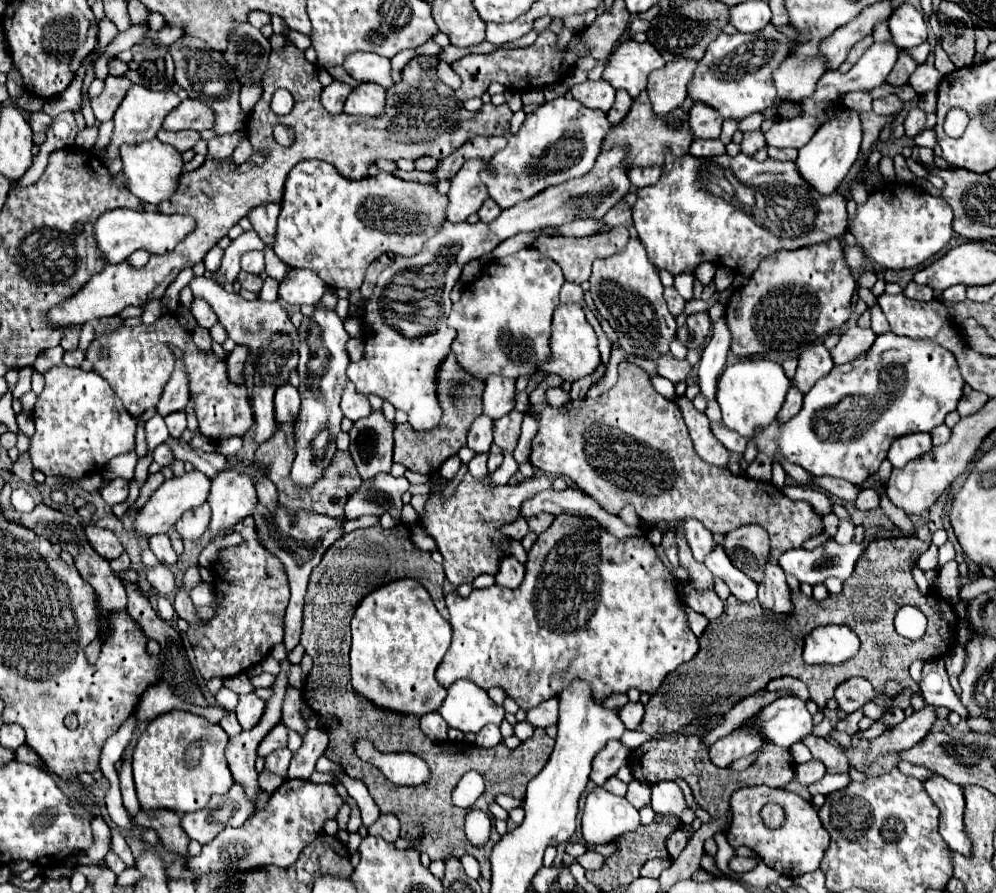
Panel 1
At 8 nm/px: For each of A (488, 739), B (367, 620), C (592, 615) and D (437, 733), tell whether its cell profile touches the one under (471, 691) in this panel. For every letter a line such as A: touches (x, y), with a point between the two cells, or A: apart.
A: touches (487, 724)
B: touches (443, 699)
C: touches (469, 681)
D: touches (443, 718)

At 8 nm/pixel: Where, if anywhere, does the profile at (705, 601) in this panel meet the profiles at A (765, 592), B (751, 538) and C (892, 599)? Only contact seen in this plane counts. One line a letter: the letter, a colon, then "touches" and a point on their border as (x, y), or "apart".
A: apart
B: apart
C: touches (721, 614)

